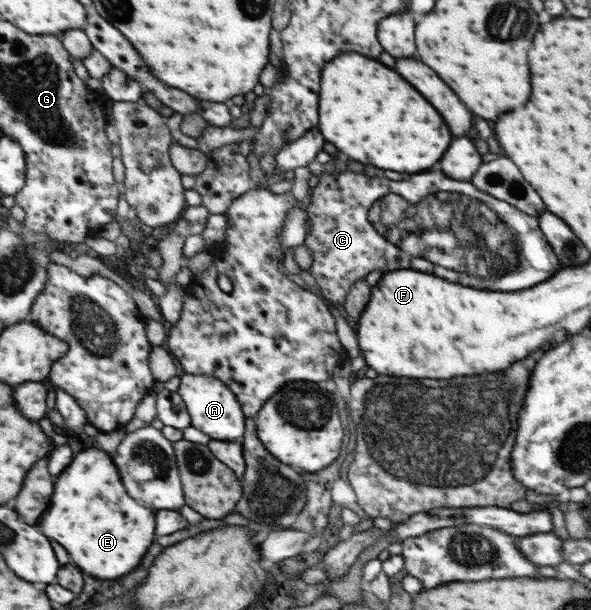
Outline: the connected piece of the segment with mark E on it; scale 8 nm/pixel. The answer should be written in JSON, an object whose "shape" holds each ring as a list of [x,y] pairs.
{"shape":[[[97,448],[81,452],[59,476],[53,502],[39,522],[45,536],[63,544],[79,568],[109,580],[141,564],[155,540],[155,524],[155,512],[127,494],[113,458]]]}

